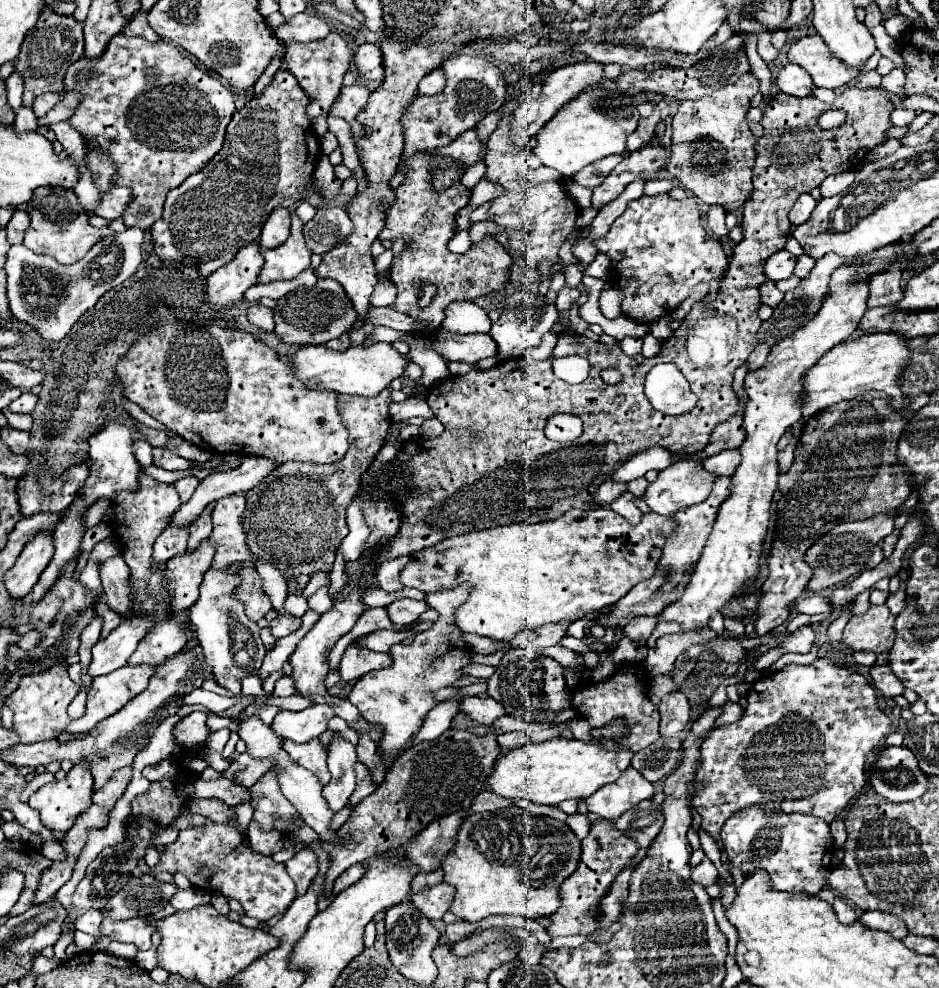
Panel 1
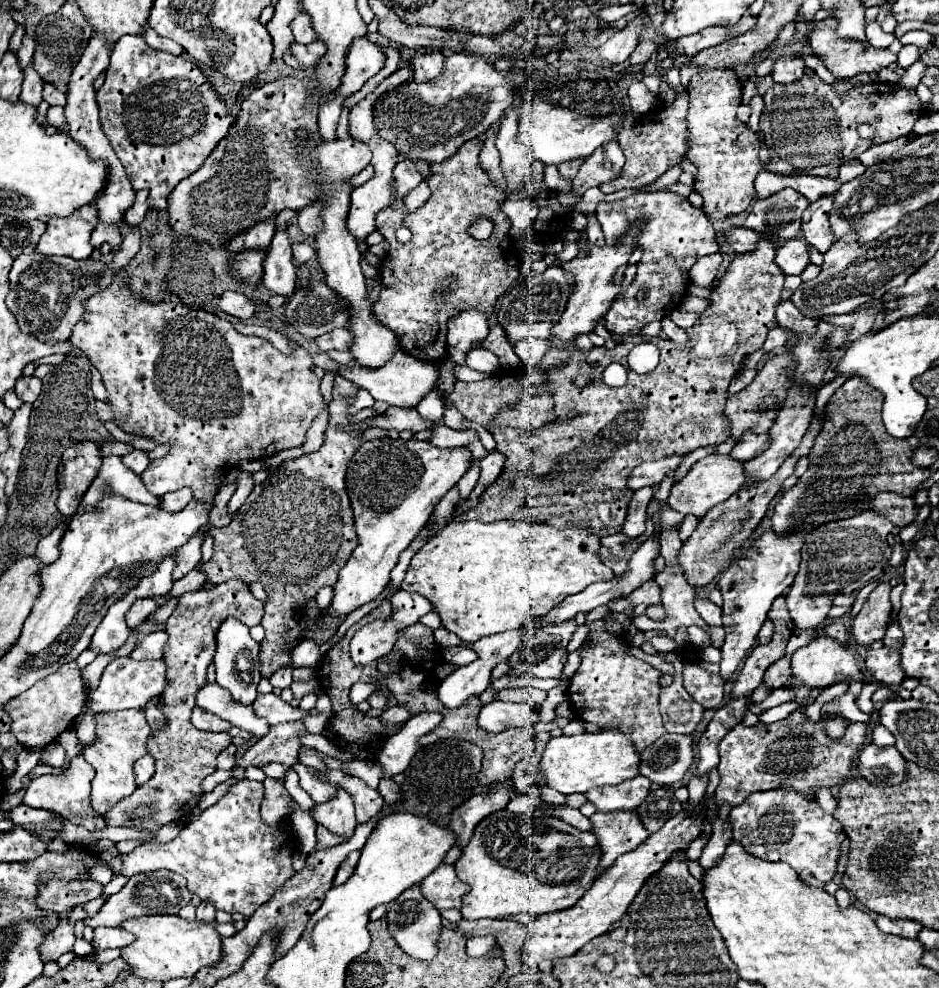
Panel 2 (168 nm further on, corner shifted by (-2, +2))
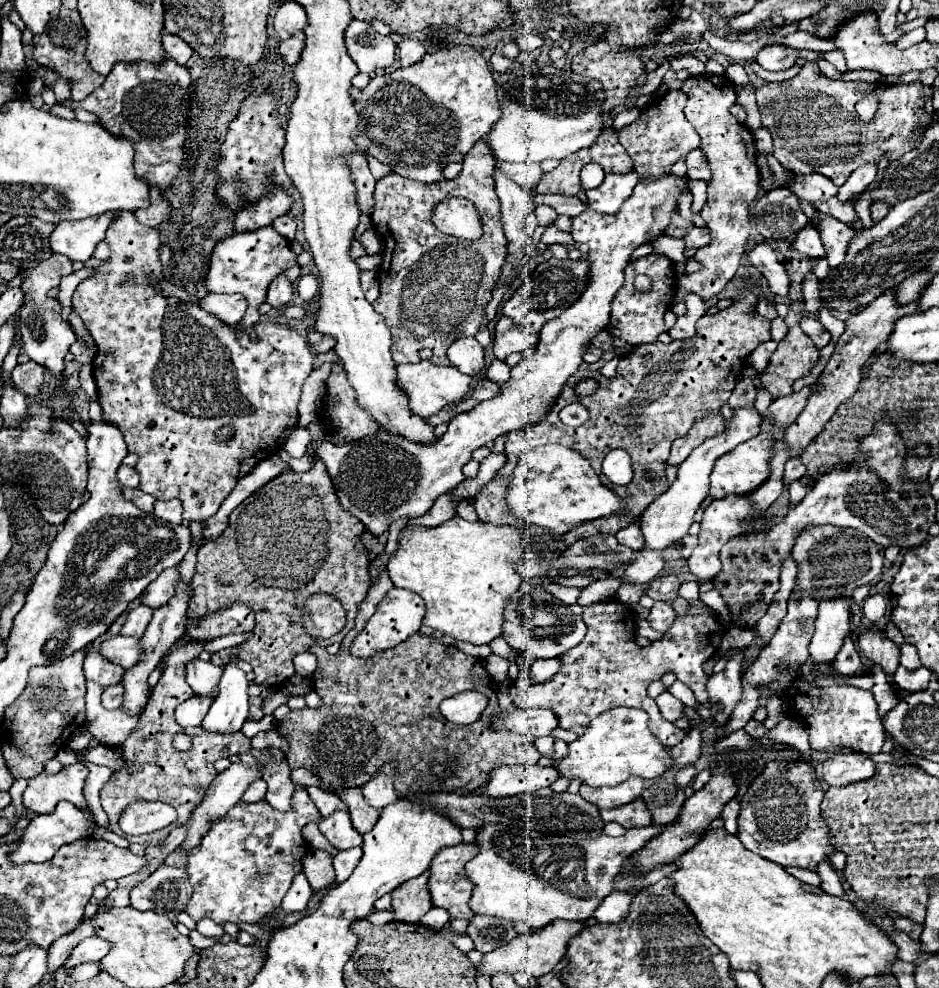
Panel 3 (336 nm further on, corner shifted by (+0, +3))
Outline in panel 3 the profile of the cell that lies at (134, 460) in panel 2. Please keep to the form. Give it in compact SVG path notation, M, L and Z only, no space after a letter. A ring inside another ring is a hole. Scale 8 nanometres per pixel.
M122 464L120 468L118 468L118 480L120 480L120 486L138 486L138 472L136 472L136 468L134 466L126 466L126 464Z

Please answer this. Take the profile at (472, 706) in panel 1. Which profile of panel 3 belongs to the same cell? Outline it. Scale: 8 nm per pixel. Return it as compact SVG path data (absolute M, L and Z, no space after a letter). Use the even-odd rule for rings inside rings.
M532 708L532 710L502 710L500 714L492 716L492 726L494 728L508 728L514 732L520 732L528 736L530 740L536 740L540 736L548 736L556 726L556 714L548 708Z

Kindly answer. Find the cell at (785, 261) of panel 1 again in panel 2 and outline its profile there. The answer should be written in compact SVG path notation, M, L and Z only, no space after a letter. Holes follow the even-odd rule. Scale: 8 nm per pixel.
M790 239L784 247L778 249L776 261L784 275L800 275L810 263L810 247L800 239Z

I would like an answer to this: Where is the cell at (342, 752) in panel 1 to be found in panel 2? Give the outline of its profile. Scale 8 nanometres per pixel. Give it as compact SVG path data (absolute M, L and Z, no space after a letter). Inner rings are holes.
M338 789L338 797L334 797L334 801L328 801L326 805L316 805L316 809L310 813L316 823L324 825L330 833L344 837L346 841L354 835L358 825L354 817L352 797L344 789Z

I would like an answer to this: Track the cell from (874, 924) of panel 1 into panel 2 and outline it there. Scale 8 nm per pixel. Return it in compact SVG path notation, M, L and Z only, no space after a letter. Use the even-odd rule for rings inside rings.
M876 917L876 925L878 929L882 929L882 933L890 933L890 935L900 935L900 937L910 937L916 939L922 925L918 921L912 919L888 919L888 917Z

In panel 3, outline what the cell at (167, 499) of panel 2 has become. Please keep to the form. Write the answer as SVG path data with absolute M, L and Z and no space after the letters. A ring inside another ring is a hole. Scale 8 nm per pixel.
M156 500L154 506L154 516L170 522L170 524L180 524L182 522L182 504L180 500Z

